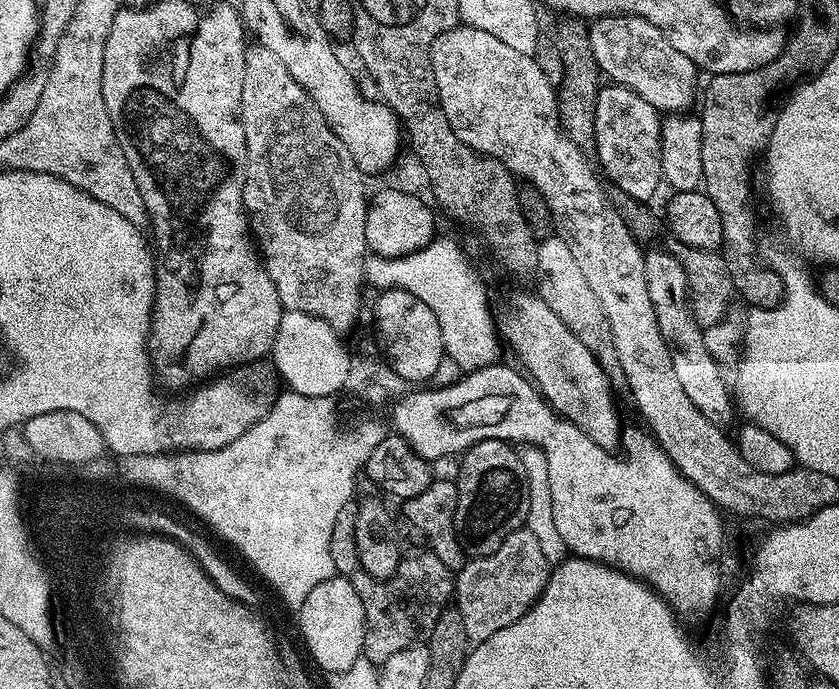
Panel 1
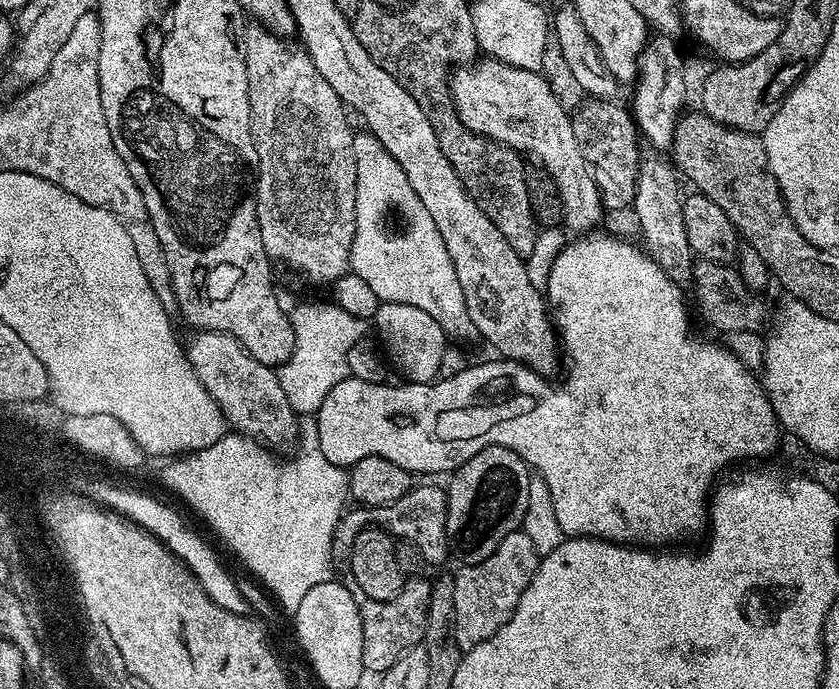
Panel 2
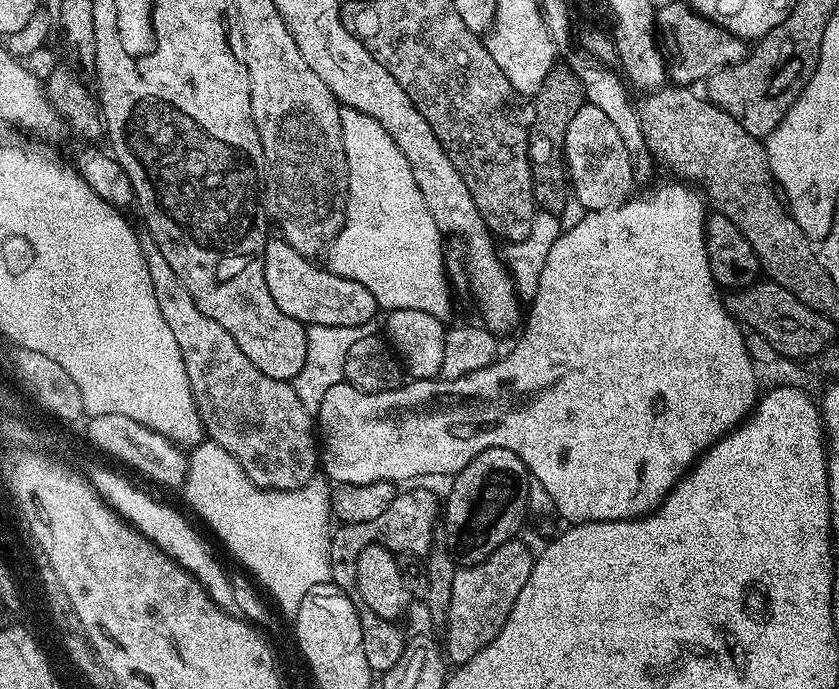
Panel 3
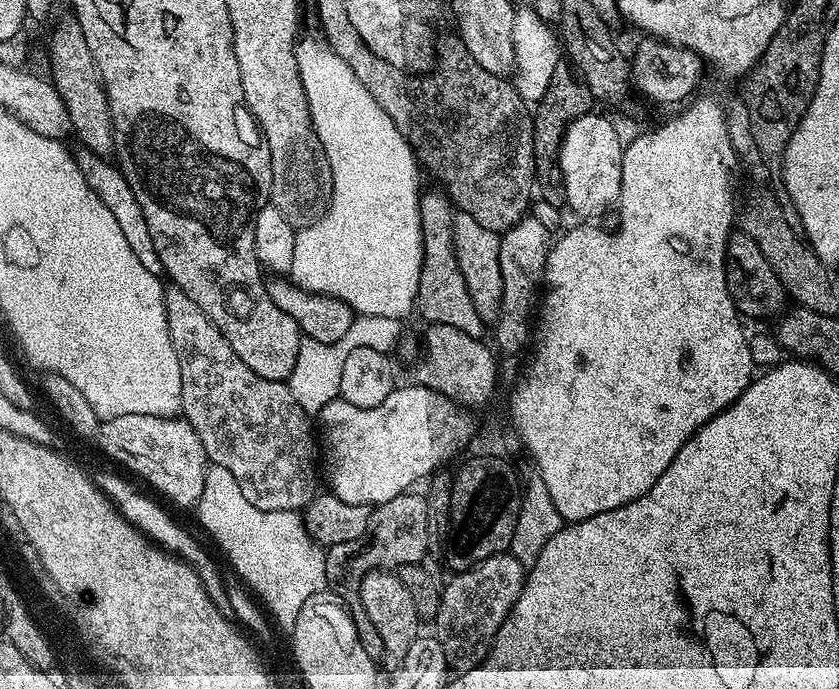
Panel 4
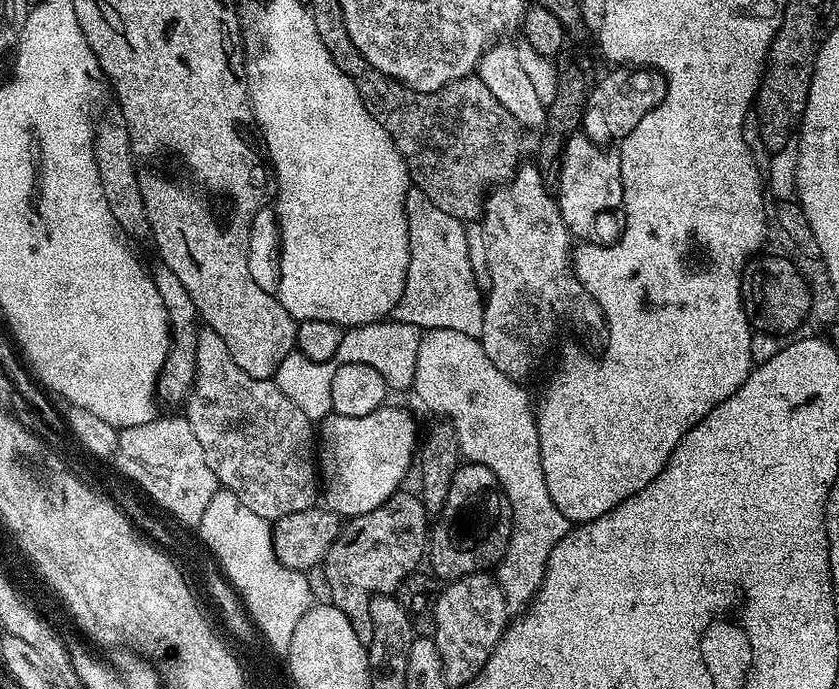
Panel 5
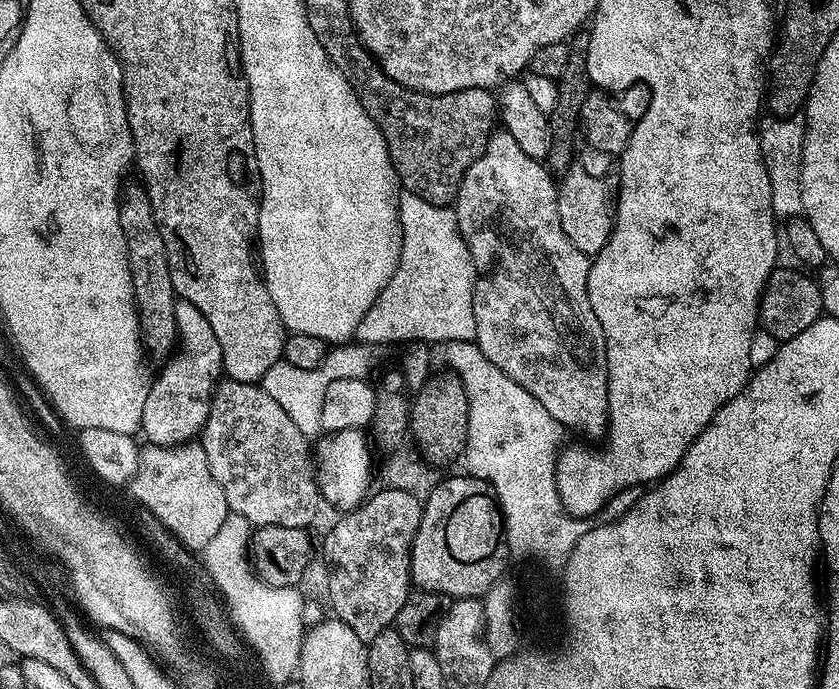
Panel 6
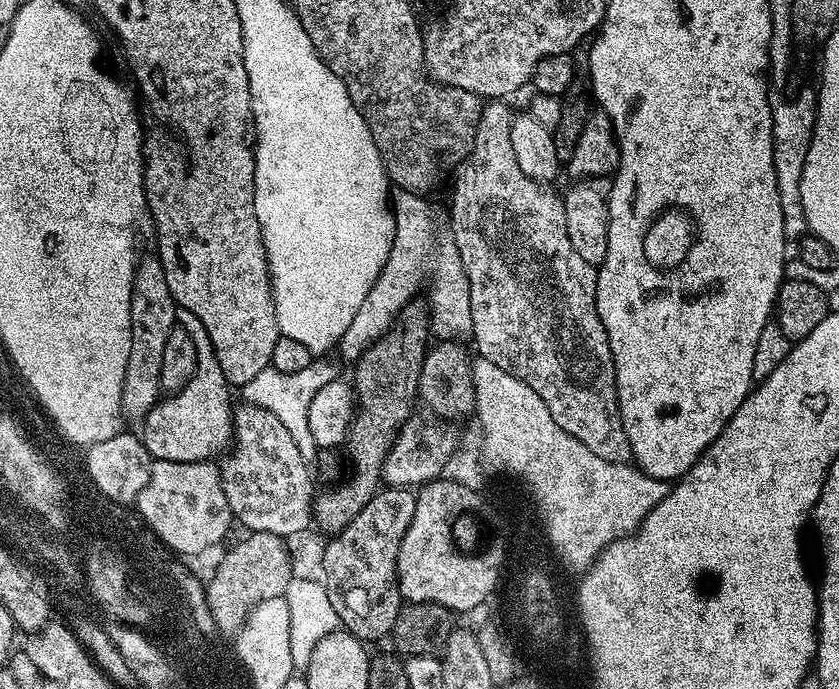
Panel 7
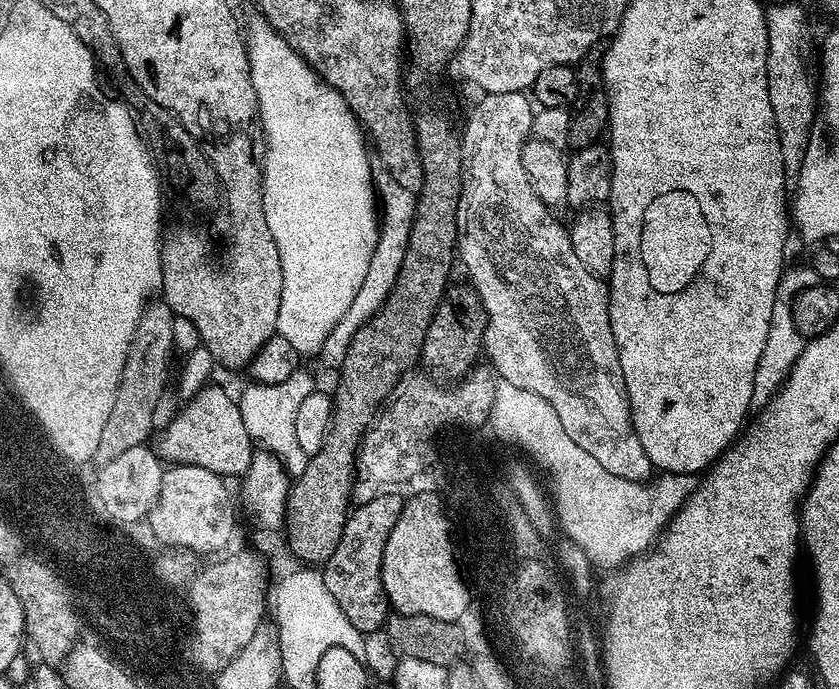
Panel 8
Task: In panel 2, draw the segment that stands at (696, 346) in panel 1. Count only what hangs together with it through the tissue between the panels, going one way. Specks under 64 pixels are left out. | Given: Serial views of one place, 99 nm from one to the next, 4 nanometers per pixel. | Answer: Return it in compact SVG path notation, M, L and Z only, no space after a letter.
M648 150L640 157L640 172L636 175L636 193L632 199L631 211L636 211L636 220L640 223L640 232L644 235L642 239L643 247L654 262L658 262L661 270L676 281L677 284L684 286L692 280L692 265L694 263L694 253L690 242L686 238L686 227L683 221L683 199L680 194L680 184L678 172L667 159L663 160L661 153L656 150Z

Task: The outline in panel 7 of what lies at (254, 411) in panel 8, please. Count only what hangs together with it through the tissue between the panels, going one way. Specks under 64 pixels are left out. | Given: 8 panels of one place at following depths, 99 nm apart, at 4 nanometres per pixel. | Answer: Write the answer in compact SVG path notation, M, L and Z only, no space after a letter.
M313 359L312 364L306 369L294 374L280 373L269 366L266 370L262 370L262 374L257 374L254 379L242 386L243 403L256 404L260 408L273 412L278 422L282 422L282 426L286 426L286 430L290 432L290 438L294 438L302 458L309 462L317 459L318 449L314 442L314 434L310 434L310 426L304 425L304 404L300 404L300 400L308 400L308 396L318 394L318 390L322 390L326 382L337 379L338 372L335 372L324 360L327 359Z

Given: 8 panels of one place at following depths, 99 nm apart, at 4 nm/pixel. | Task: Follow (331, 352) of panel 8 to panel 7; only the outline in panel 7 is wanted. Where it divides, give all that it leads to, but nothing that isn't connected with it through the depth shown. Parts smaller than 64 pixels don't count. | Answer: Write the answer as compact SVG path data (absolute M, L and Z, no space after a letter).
M393 187L390 192L392 213L396 219L394 246L382 274L370 286L370 294L358 306L358 314L350 322L346 334L342 334L338 352L355 362L364 353L368 345L373 344L383 332L387 332L404 308L428 284L428 308L430 313L430 332L440 340L459 341L472 335L470 318L470 282L458 254L458 246L451 235L440 229L440 220L429 201L423 196Z

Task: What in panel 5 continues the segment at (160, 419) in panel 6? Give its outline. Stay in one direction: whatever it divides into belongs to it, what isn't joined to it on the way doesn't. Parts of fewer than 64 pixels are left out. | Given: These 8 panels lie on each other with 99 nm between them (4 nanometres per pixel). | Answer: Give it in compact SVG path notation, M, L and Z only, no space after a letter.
M156 262L156 265L151 265L150 275L158 295L162 298L162 306L166 306L170 325L170 347L166 362L160 371L160 378L156 383L156 398L161 405L183 405L187 401L189 392L192 391L196 373L196 333L198 331L196 307L190 294L186 294L186 286L182 286L182 282L175 276L174 270L170 270L170 266L166 266L163 262Z

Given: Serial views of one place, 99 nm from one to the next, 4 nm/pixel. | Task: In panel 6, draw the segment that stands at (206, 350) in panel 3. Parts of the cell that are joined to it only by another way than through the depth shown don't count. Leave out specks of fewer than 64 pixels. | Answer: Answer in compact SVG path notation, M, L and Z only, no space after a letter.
M227 378L221 379L212 390L208 417L204 422L202 431L199 433L198 442L204 448L206 462L210 466L210 474L214 474L214 482L218 482L218 486L222 486L222 494L226 494L229 513L246 518L249 524L256 528L265 528L266 526L308 528L311 525L311 520L316 516L316 507L321 507L322 497L320 488L316 484L314 456L310 451L309 437L304 436L302 430L298 430L298 426L294 426L294 418L290 418L290 414L286 414L286 410L282 410L282 406L278 406L278 402L274 402L274 398L270 398L270 394L266 394L260 384L247 384L246 382L238 382Z

